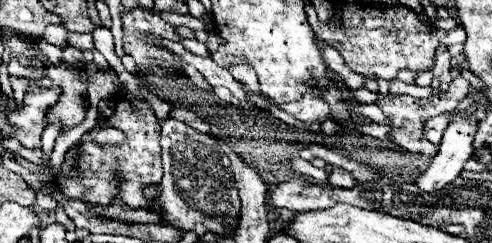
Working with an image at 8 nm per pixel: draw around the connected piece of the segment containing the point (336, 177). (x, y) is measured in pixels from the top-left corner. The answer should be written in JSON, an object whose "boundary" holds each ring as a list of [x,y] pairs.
{"boundary":[[[333,168],[333,172],[329,174],[329,182],[335,186],[345,186],[345,188],[351,188],[355,184],[353,176],[343,168]]]}

